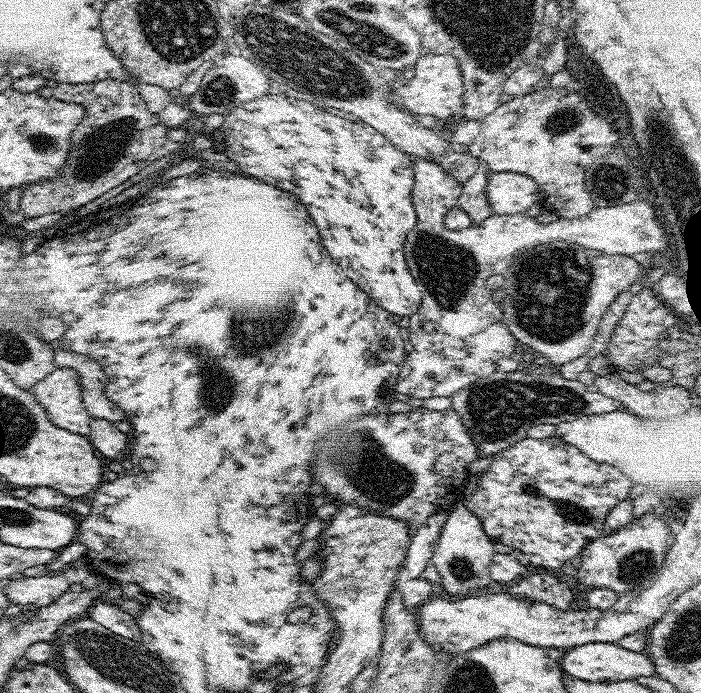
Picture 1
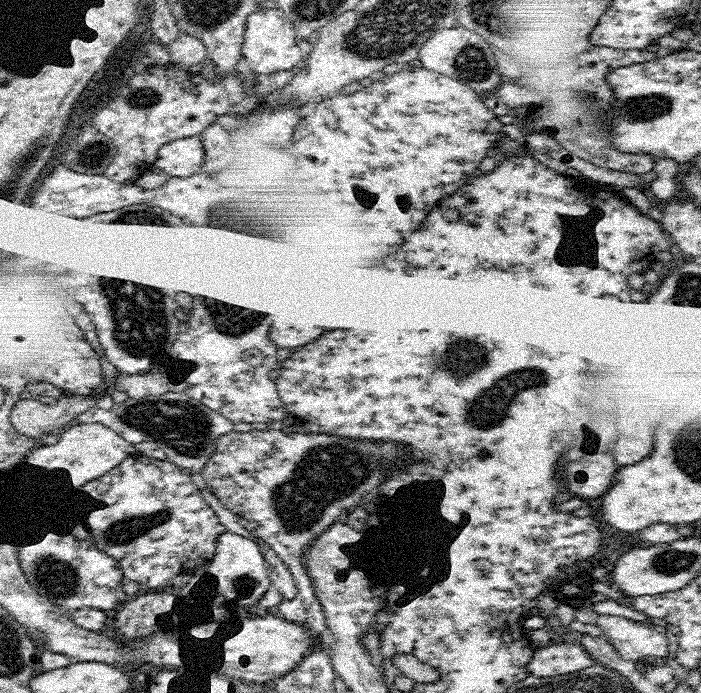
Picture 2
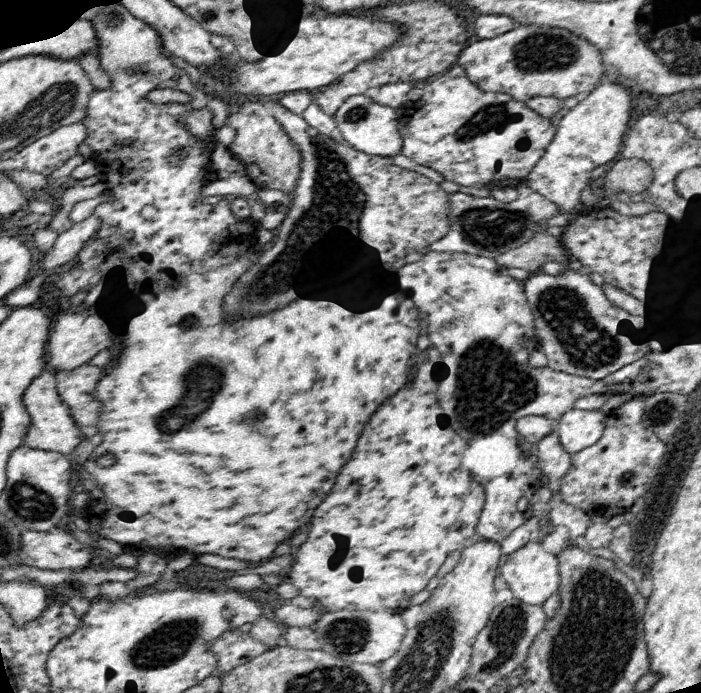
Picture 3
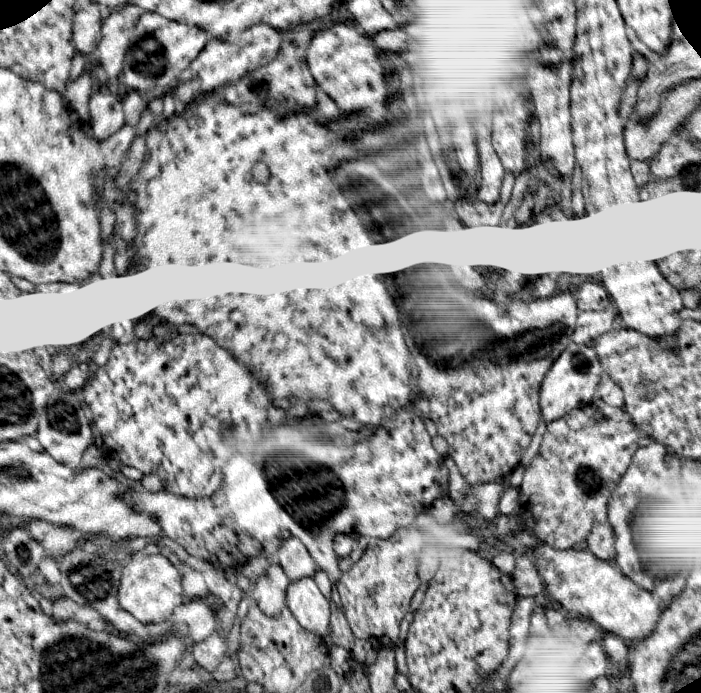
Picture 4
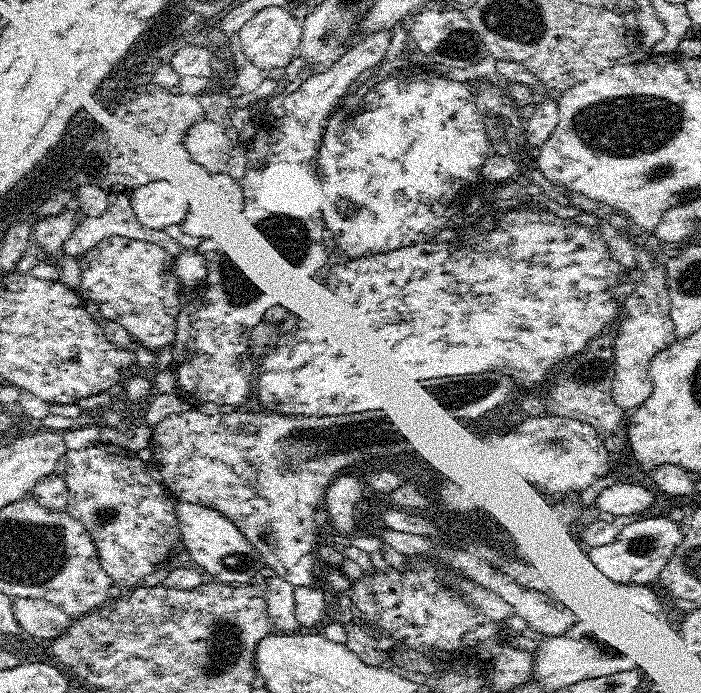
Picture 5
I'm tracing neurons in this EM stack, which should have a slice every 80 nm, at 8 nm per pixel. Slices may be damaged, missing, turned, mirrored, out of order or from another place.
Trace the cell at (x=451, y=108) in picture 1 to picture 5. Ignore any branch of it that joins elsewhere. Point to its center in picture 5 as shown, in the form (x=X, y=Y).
(x=272, y=37)

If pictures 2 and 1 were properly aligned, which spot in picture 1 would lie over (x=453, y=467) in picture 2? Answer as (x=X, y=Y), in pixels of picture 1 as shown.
(x=231, y=456)

